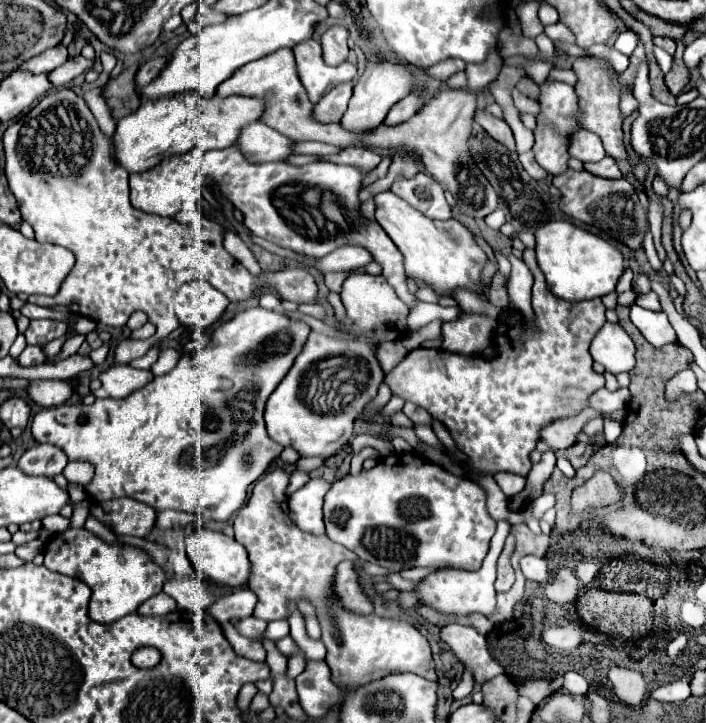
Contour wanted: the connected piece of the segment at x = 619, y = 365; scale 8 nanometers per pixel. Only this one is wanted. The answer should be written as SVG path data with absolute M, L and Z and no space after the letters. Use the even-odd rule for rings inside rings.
M606 322L602 330L594 336L590 344L590 354L594 362L602 364L606 372L620 374L630 372L634 368L634 342L624 332L620 324Z

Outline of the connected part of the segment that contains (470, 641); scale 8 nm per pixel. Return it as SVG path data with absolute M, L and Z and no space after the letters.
M448 624L440 628L440 640L466 668L472 670L474 682L484 684L486 680L504 672L504 668L490 656L486 638L480 636L474 628L462 624Z

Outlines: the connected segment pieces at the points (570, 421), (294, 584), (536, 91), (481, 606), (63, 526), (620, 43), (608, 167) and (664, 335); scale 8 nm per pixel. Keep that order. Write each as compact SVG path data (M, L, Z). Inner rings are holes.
M586 408L586 410L578 412L576 416L558 418L558 420L554 420L554 422L546 424L546 426L540 430L540 438L544 441L538 441L536 449L544 453L549 450L549 446L552 446L554 450L564 450L564 448L572 446L572 444L576 442L576 436L582 432L582 426L584 426L592 416L602 416L602 414L596 412L596 410L592 410L592 408Z
M282 468L266 472L254 482L252 494L234 518L236 540L248 550L252 572L250 582L252 590L258 594L258 602L253 616L267 622L276 619L288 619L288 600L308 598L316 610L322 626L322 642L328 650L326 660L332 672L340 672L336 684L342 690L356 690L368 682L382 680L394 672L412 672L426 680L436 680L434 662L430 654L428 640L408 622L370 616L348 614L330 590L334 568L344 558L354 558L350 550L340 544L334 544L328 536L304 534L288 518L288 486L290 474Z
M529 77L523 78L517 84L517 88L521 93L526 95L527 97L538 101L538 96L540 94L540 87L538 84L533 82L533 80Z
M508 518L498 522L498 530L490 540L490 550L482 562L482 568L478 572L464 572L464 570L436 570L430 576L426 576L424 580L418 582L418 586L412 590L418 594L418 602L422 606L434 608L436 612L442 614L454 614L454 616L468 616L474 612L480 614L492 614L496 608L496 590L494 590L494 580L496 580L496 560L502 552L504 540L510 532L510 522Z
M60 514L47 516L42 519L42 526L53 534L63 532L69 528L70 518L65 518Z
M626 30L617 36L614 43L614 48L627 56L631 56L638 41L639 36L637 33L631 30Z
M610 156L602 158L602 160L596 162L596 164L584 164L584 168L586 168L588 172L592 172L594 176L602 176L602 178L620 178L620 176L622 176L622 172L620 172L616 160L610 158Z
M632 306L630 320L644 334L644 338L656 348L676 342L676 332L664 312L652 312L652 310L646 310L640 306Z

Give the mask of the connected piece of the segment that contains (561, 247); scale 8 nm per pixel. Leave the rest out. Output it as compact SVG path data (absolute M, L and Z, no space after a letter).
M554 220L544 224L534 232L534 238L536 260L540 270L544 272L550 292L568 302L592 300L612 292L624 272L624 258L614 246L566 220Z

